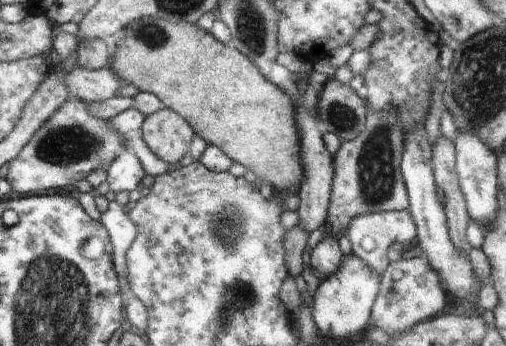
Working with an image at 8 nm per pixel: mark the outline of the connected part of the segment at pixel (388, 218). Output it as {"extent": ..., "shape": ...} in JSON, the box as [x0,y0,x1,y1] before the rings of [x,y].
{"extent":[345,209,416,276],"shape":[[[408,209],[402,211],[377,211],[357,216],[345,232],[352,244],[352,252],[367,264],[369,270],[381,276],[386,268],[388,248],[395,242],[410,246],[415,243],[416,224]]]}

